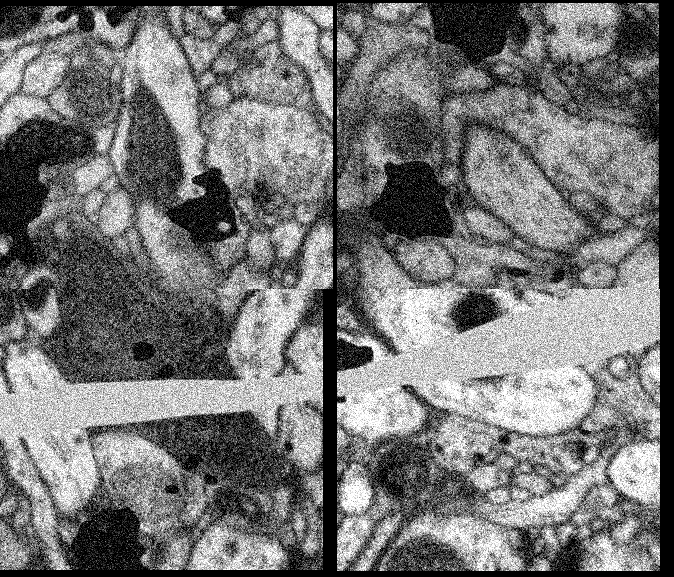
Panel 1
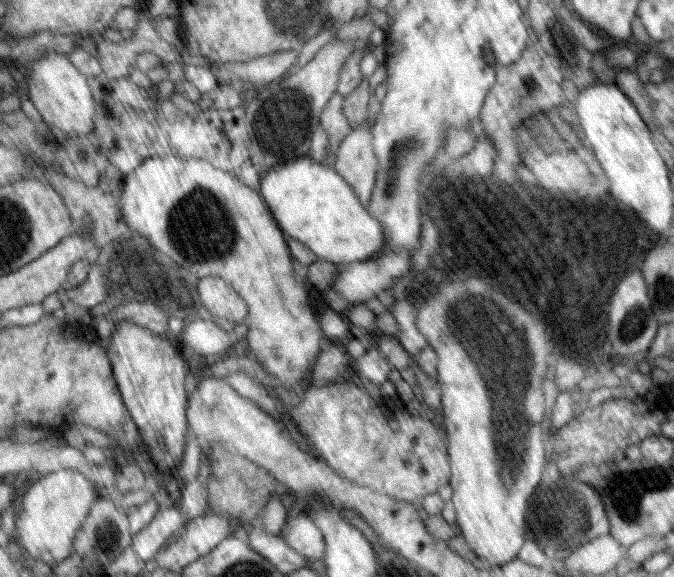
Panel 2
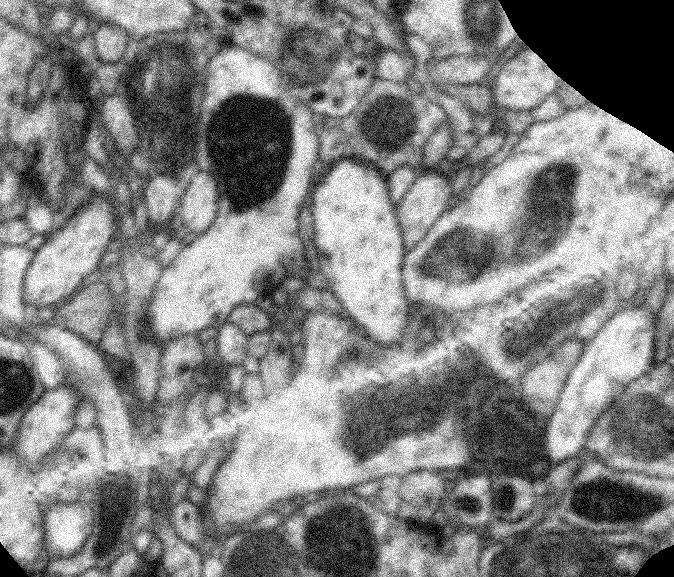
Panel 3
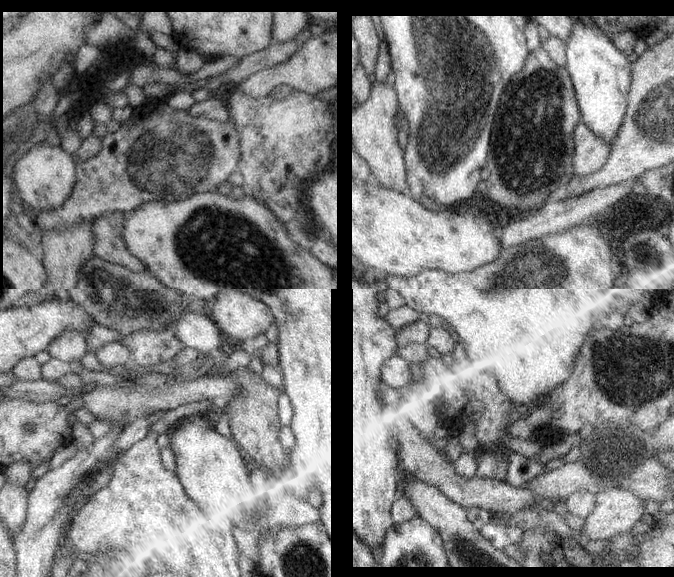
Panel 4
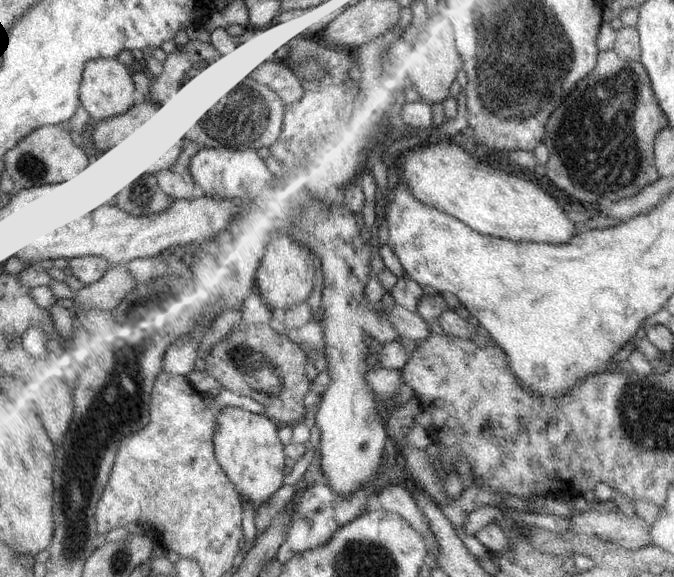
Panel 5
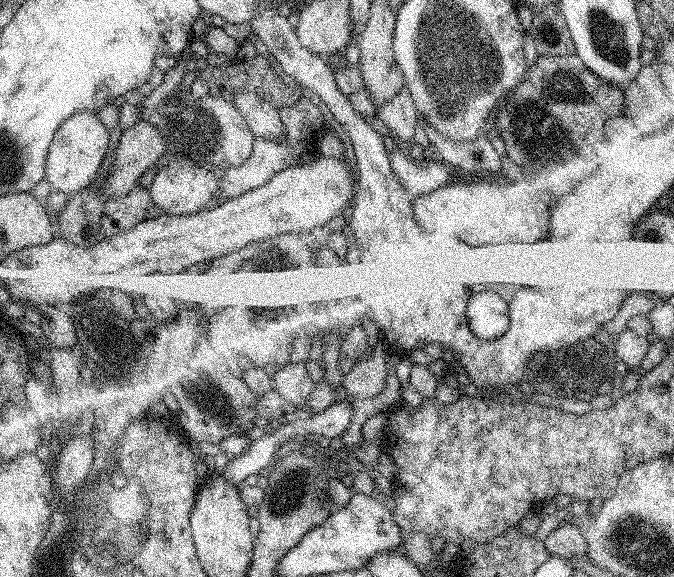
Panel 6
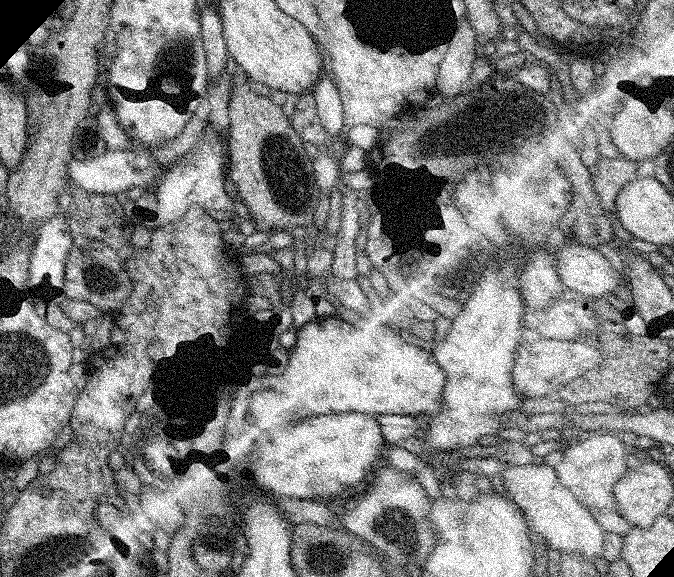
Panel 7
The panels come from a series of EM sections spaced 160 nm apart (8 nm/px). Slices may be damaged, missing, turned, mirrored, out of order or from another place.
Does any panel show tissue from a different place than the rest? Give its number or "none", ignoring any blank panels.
none

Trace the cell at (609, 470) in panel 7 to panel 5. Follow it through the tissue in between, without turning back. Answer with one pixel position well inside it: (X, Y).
(359, 25)

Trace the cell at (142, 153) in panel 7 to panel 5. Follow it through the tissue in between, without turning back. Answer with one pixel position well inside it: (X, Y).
(396, 499)

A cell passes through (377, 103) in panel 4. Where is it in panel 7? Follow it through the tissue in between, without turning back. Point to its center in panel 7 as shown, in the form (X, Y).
(558, 518)

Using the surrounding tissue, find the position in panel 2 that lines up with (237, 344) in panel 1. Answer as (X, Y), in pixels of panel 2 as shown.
(412, 249)

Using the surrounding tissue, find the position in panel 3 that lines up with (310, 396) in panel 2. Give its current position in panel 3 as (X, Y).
(185, 320)

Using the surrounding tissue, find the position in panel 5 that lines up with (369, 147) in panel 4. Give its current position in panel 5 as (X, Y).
(421, 91)

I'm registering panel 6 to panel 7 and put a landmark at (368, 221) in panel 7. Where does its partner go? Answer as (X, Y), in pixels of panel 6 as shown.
(273, 385)

